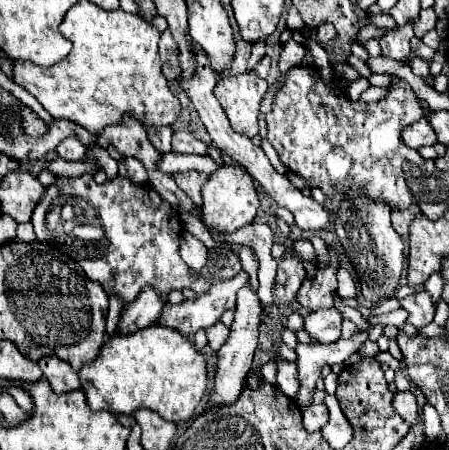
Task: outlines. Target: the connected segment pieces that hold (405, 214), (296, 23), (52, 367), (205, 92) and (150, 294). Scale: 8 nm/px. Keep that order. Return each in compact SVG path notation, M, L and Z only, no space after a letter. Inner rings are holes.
M408 207L408 209L402 209L402 211L392 211L392 225L394 229L406 239L408 237L408 227L412 223L412 219L422 213L418 211L418 207Z
M290 5L288 7L288 17L286 17L286 23L288 23L288 29L290 31L294 31L294 33L298 33L300 29L302 29L302 19L300 19L300 15L298 15L298 9L294 7L294 5Z
M54 355L40 359L38 367L42 369L42 373L48 379L50 387L54 389L54 393L68 393L68 391L74 391L80 387L78 373L68 363L54 359Z
M190 41L190 45L192 45L192 49L194 49L194 53L196 53L196 61L198 61L196 75L194 75L192 79L182 79L182 77L180 77L178 83L180 83L180 87L188 93L190 101L194 103L194 107L198 109L198 115L200 115L200 119L202 119L202 123L204 123L208 135L210 135L210 139L214 141L214 145L216 145L222 153L226 153L228 157L232 157L236 163L240 163L240 165L264 187L264 191L266 191L280 207L290 209L292 215L294 215L296 227L300 227L302 231L318 231L318 229L324 229L324 227L328 225L330 213L328 213L320 203L316 203L312 197L306 197L300 189L296 189L284 175L280 175L280 173L270 165L268 157L264 155L264 151L262 151L260 147L252 145L252 141L250 141L248 137L244 137L244 135L232 131L230 121L226 119L226 115L224 115L224 111L222 111L218 99L216 99L214 93L212 93L214 87L216 87L216 83L218 83L218 75L210 69L210 61L208 61L206 53L204 53L194 41Z
M146 287L138 299L126 311L122 313L122 321L118 325L118 331L136 331L138 327L148 327L154 323L164 309L164 301L154 291L154 287Z

